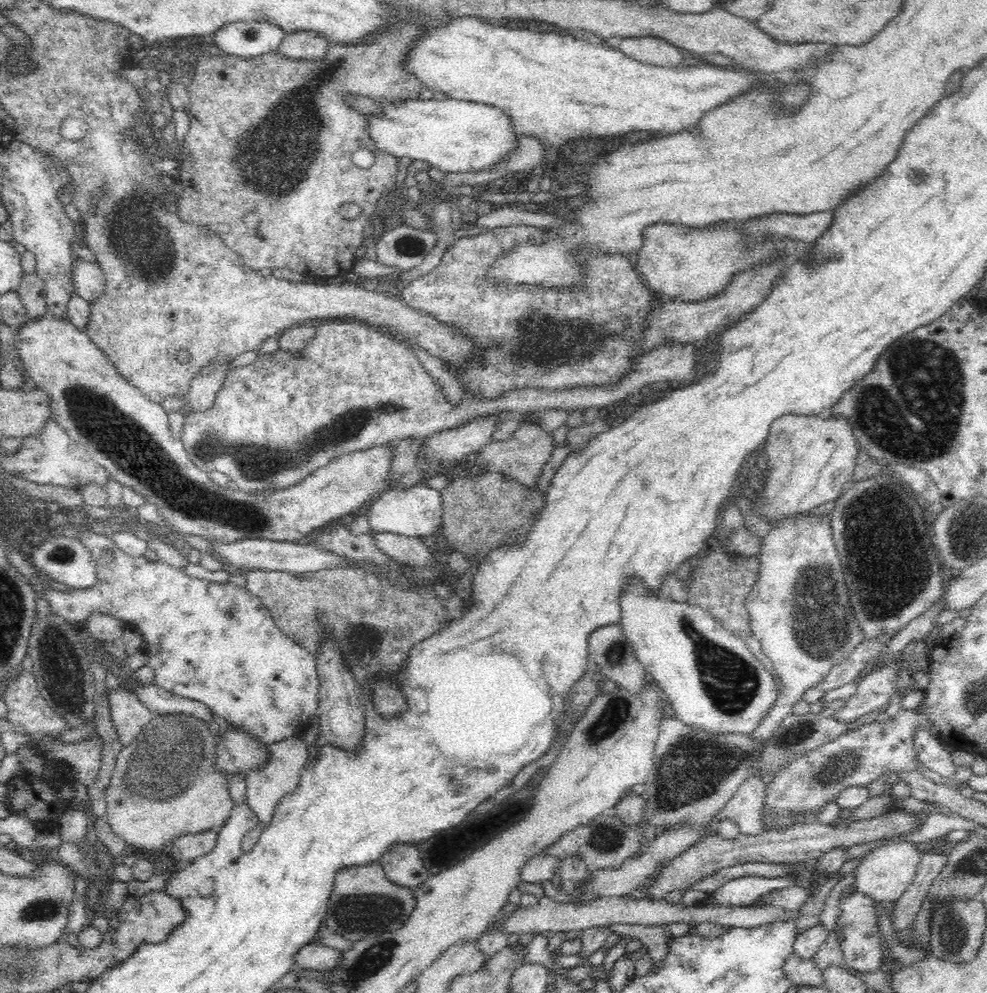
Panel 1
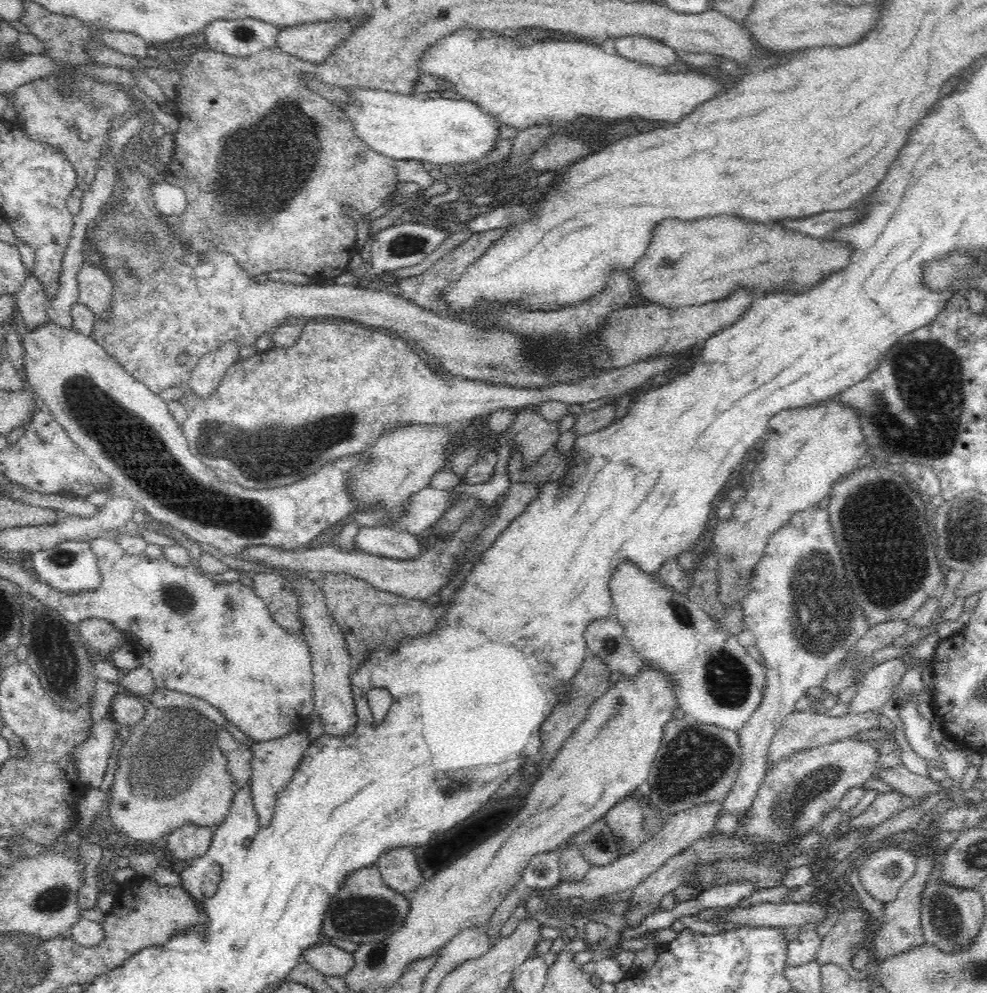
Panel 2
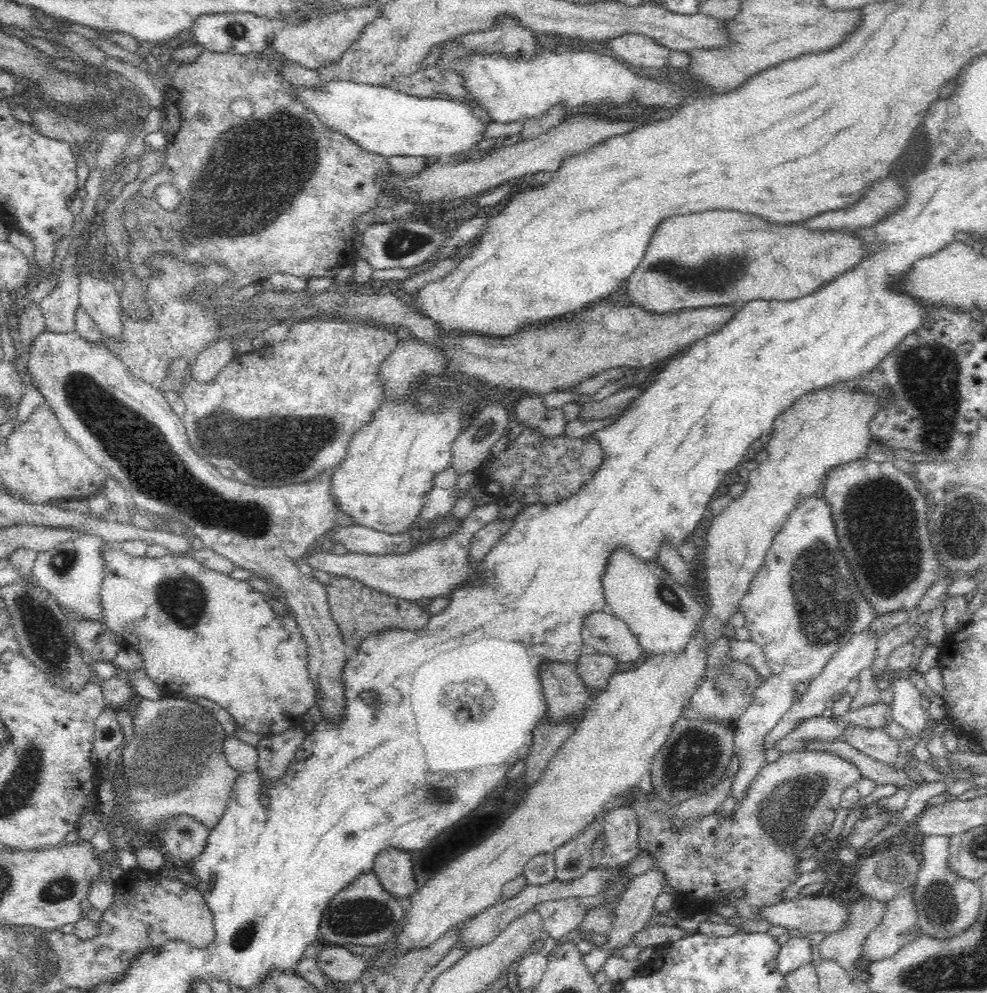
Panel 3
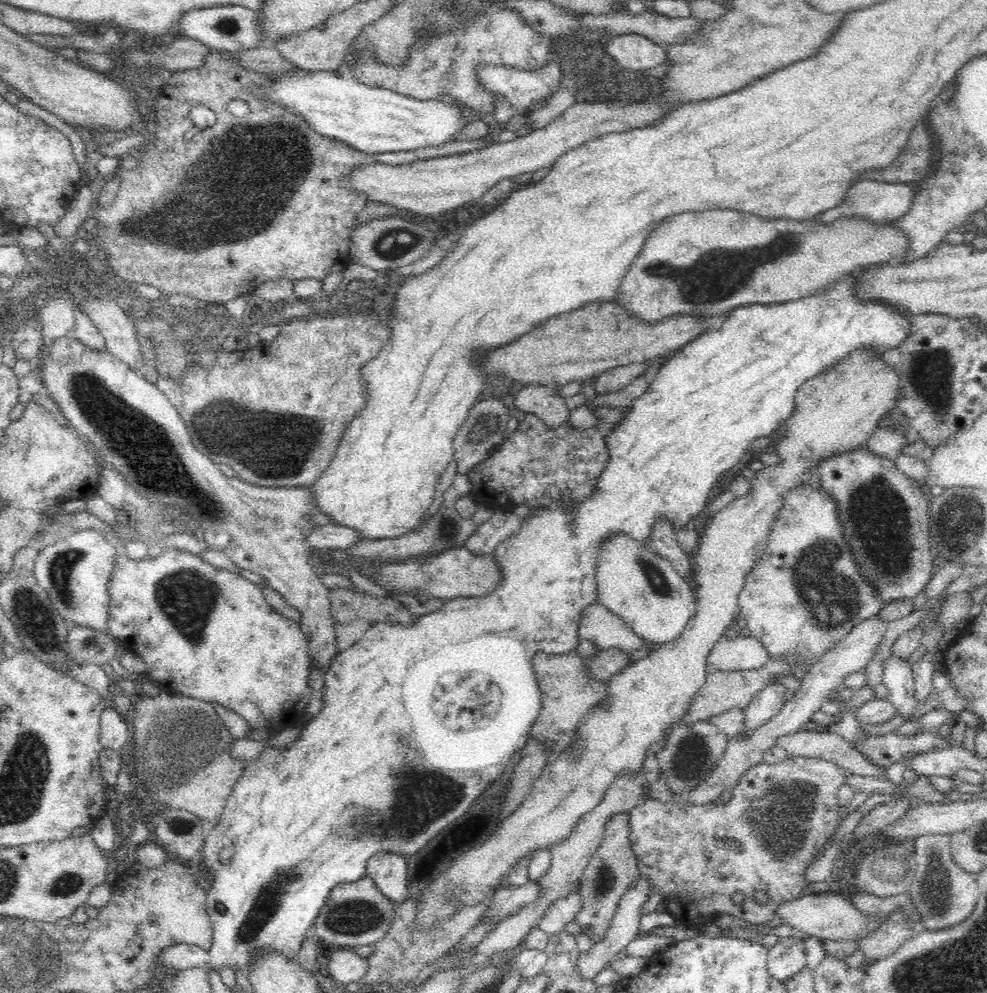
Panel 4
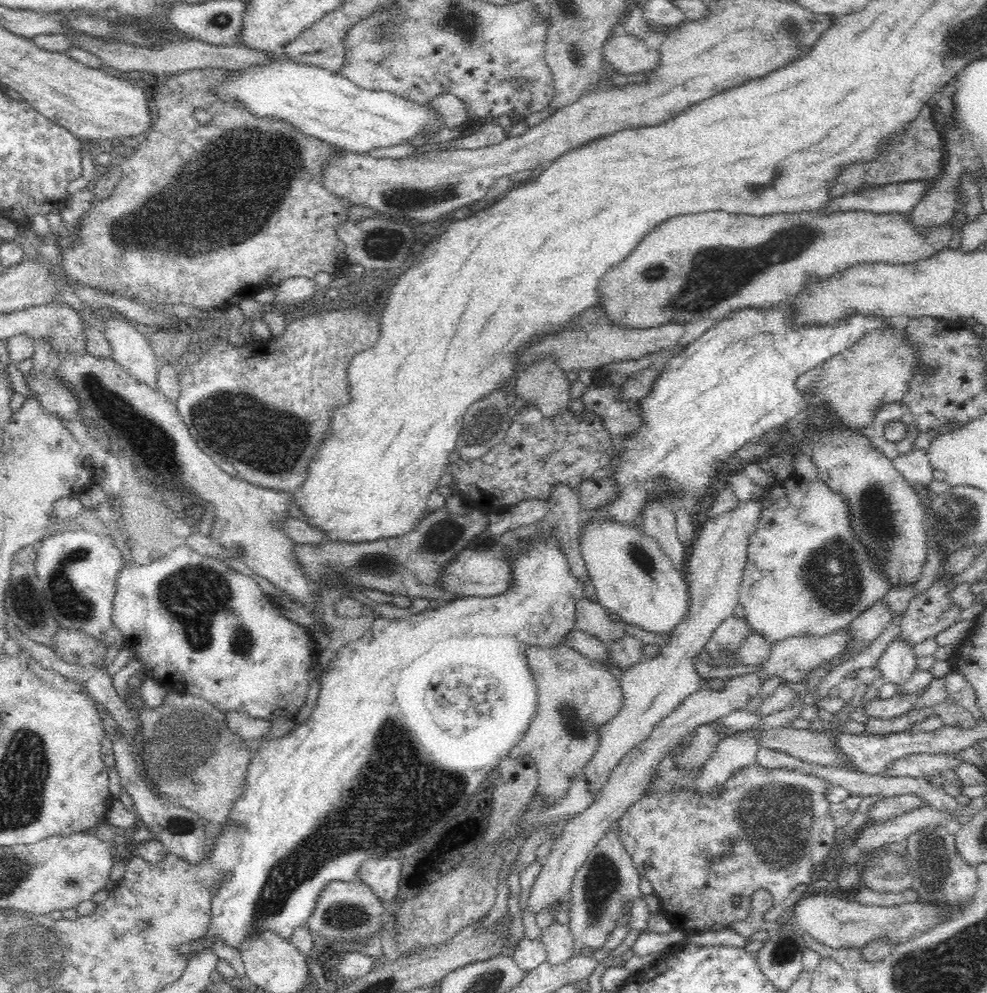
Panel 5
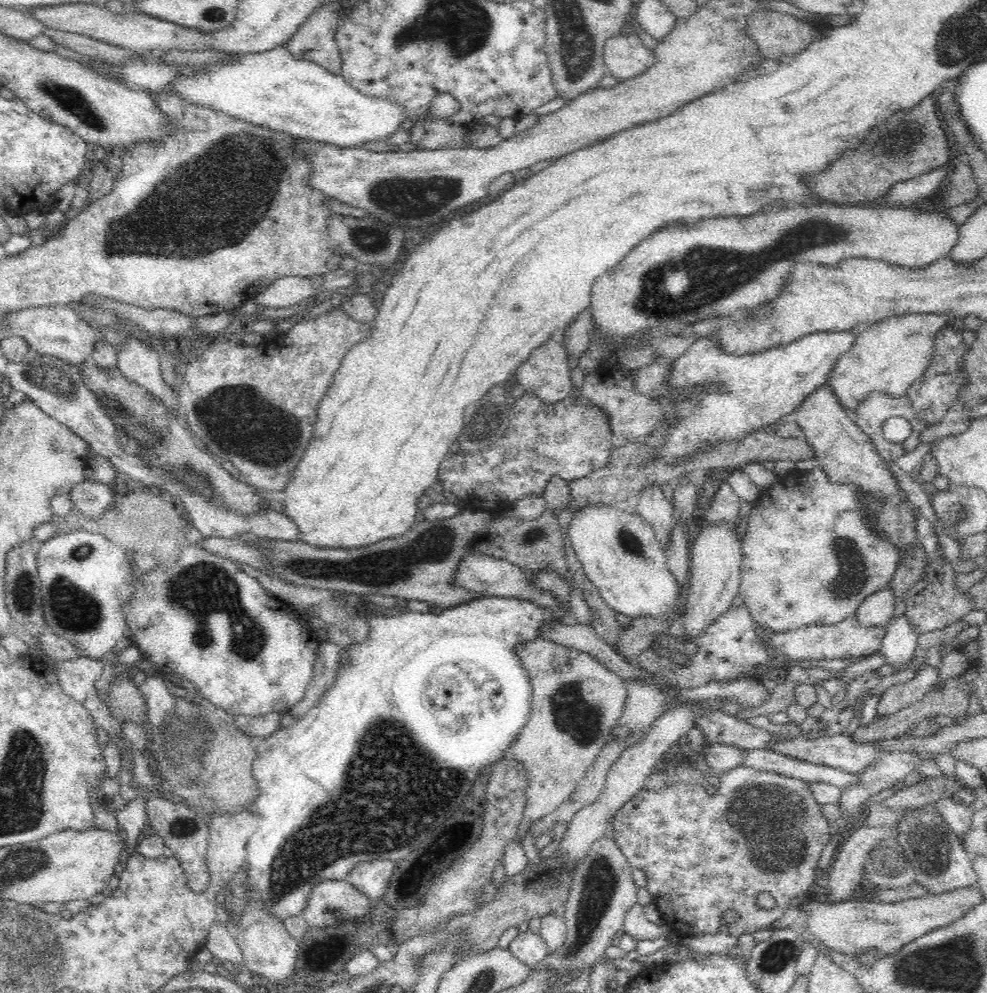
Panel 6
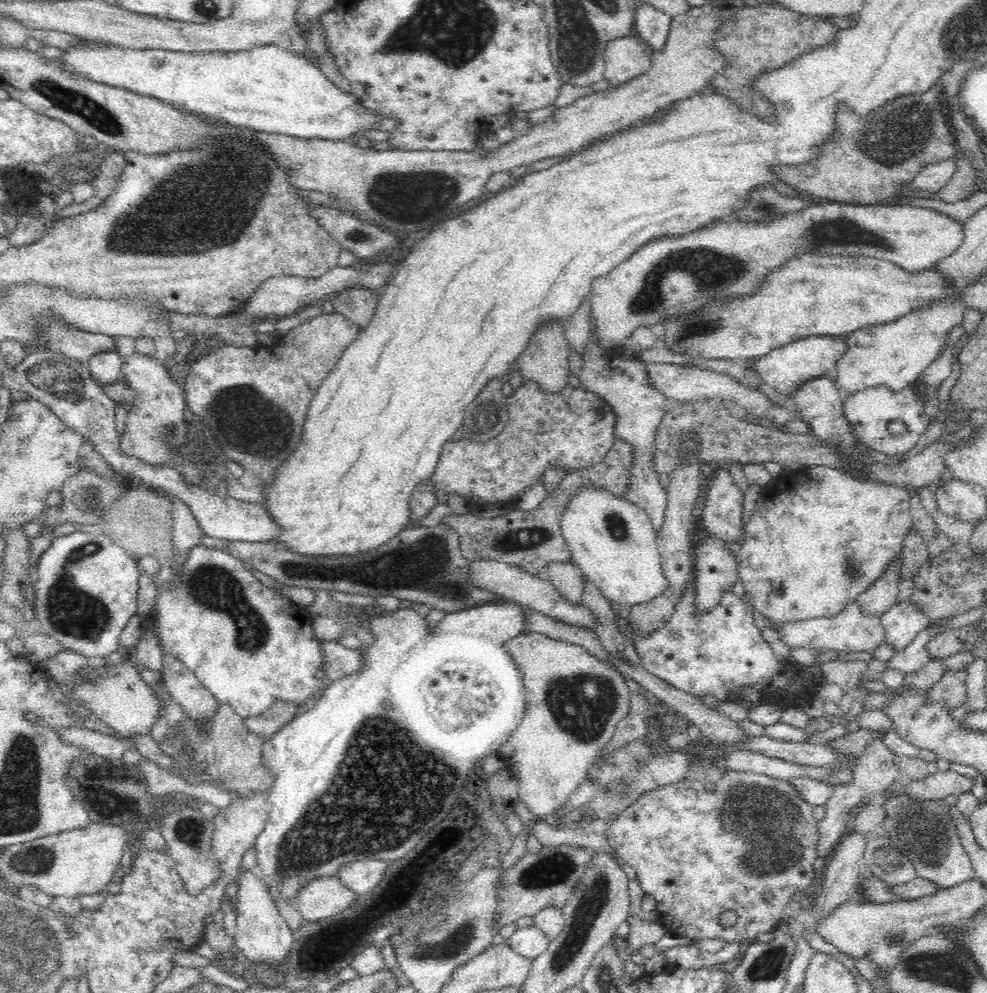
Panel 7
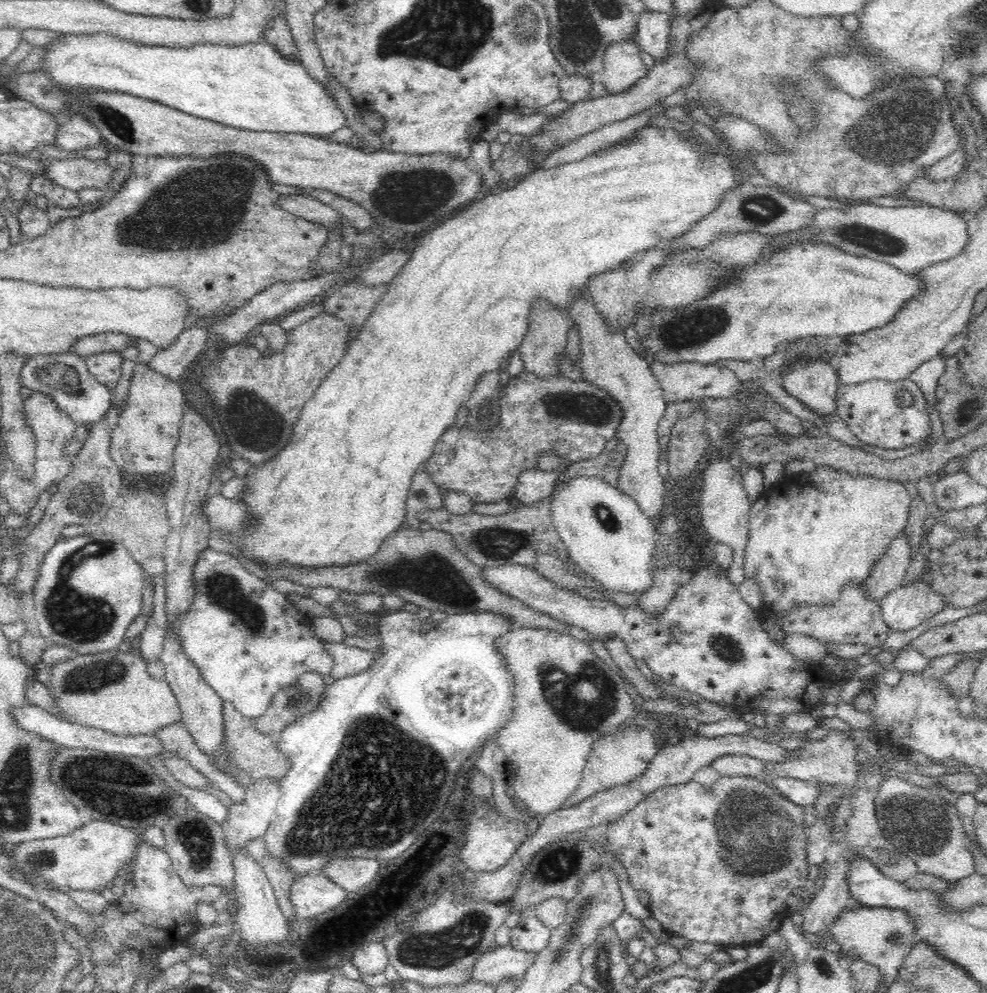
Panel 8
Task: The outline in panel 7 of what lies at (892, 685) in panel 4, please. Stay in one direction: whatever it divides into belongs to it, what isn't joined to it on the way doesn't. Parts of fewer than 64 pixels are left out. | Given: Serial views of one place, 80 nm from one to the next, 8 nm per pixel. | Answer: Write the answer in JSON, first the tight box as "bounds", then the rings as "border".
{"bounds":[880,600,930,653],"border":[[[910,600],[901,604],[896,602],[893,608],[880,618],[885,627],[885,643],[893,647],[896,653],[902,653],[916,636],[930,625],[924,612],[912,605]]]}

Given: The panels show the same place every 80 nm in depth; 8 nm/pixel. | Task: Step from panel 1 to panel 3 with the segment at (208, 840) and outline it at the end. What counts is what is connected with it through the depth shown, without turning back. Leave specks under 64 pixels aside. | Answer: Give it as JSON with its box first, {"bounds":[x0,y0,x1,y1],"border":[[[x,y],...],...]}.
{"bounds":[157,814,210,861],"border":[[[186,814],[168,820],[157,840],[164,842],[160,847],[169,859],[176,857],[183,861],[192,861],[204,852],[210,832],[205,824]]]}

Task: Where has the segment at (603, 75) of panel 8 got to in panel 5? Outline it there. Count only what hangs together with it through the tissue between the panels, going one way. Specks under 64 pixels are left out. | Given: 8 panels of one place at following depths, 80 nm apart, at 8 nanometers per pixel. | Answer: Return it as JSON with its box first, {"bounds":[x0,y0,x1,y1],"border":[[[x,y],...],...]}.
{"bounds":[603,31,660,75],"border":[[[621,31],[604,43],[603,55],[616,73],[624,75],[654,71],[660,62],[658,49],[650,49],[643,39]]]}

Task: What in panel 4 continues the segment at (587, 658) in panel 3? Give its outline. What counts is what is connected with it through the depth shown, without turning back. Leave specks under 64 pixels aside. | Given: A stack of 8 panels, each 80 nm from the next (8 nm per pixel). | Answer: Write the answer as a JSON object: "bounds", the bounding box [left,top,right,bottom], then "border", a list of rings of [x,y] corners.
{"bounds":[586,649,631,682],"border":[[[617,649],[598,651],[595,657],[586,659],[586,669],[592,677],[598,681],[608,682],[616,674],[619,674],[631,662],[631,655]]]}

